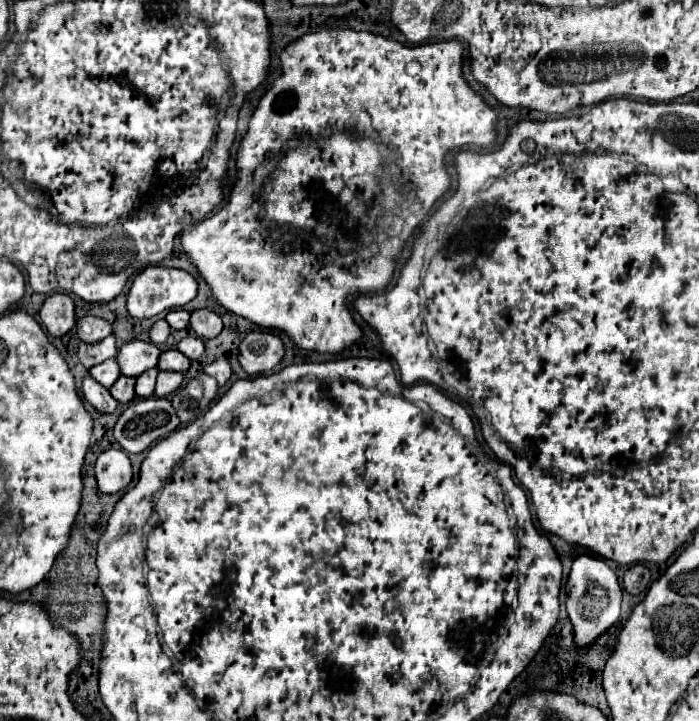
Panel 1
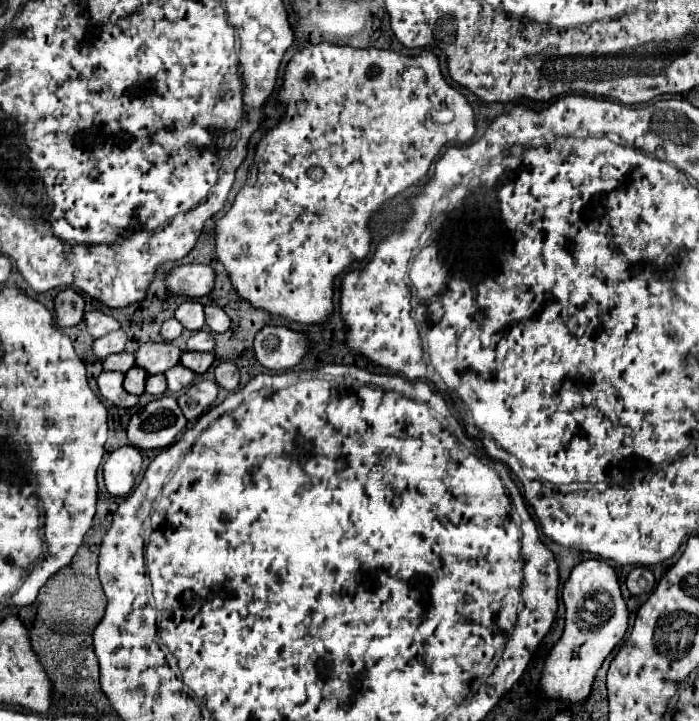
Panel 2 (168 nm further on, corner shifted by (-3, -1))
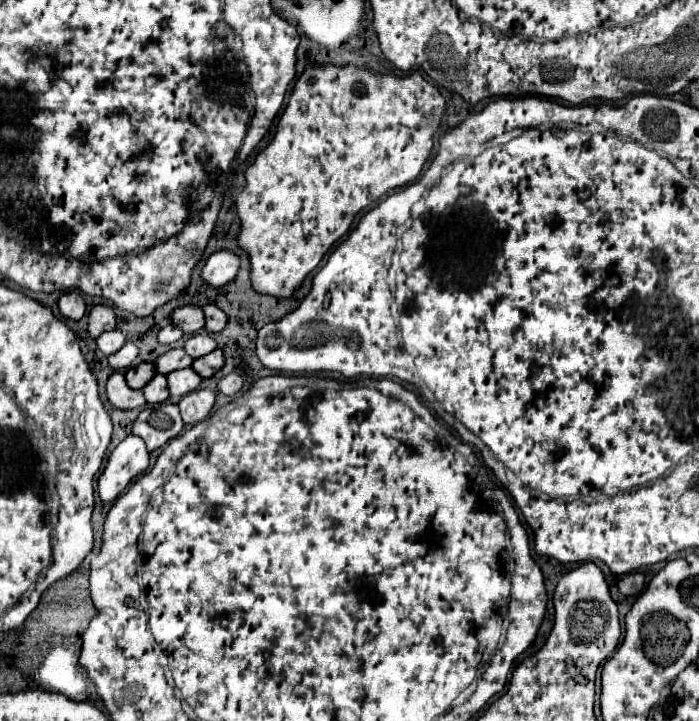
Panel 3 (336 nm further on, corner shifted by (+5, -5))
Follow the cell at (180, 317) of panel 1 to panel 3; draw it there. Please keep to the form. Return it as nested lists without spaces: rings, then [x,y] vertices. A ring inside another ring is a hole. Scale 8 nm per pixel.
[[[185,305],[173,311],[173,325],[177,325],[183,333],[193,335],[199,333],[205,327],[205,317],[201,307],[197,305]]]

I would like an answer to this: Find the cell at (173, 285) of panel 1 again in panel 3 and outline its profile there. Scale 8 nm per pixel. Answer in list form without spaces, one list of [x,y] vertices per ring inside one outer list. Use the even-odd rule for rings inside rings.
[[[217,251],[213,253],[203,271],[201,271],[201,277],[207,285],[213,285],[213,287],[223,287],[227,285],[229,281],[235,279],[237,271],[239,271],[239,265],[241,265],[241,257],[235,253],[235,251]]]

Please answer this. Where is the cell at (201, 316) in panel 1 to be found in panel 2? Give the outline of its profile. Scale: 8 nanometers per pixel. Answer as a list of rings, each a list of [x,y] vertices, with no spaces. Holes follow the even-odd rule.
[[[207,305],[205,307],[205,325],[207,329],[211,329],[213,333],[225,333],[229,329],[229,317],[225,315],[223,309],[215,307],[215,305]]]

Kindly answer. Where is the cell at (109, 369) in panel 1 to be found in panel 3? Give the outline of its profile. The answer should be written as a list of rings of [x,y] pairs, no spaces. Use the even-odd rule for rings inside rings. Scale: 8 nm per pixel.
[[[125,343],[117,353],[113,353],[113,355],[107,357],[109,359],[109,367],[117,369],[117,371],[123,371],[123,369],[131,367],[131,363],[137,357],[137,353],[139,353],[139,349],[137,349],[135,343]]]

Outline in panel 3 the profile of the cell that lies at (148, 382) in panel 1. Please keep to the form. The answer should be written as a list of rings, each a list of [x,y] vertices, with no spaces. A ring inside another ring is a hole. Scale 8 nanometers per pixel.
[[[155,375],[155,377],[143,387],[143,395],[145,395],[147,403],[151,403],[151,405],[161,405],[163,401],[167,401],[167,399],[169,399],[167,377],[165,377],[165,375]]]

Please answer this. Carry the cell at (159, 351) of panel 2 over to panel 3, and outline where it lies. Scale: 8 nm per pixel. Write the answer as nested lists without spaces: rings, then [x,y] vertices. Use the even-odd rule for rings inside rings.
[[[171,349],[171,351],[163,353],[161,357],[157,357],[153,363],[157,365],[157,373],[167,375],[169,371],[183,369],[183,367],[191,367],[193,357],[189,357],[189,355],[185,353],[185,349]]]

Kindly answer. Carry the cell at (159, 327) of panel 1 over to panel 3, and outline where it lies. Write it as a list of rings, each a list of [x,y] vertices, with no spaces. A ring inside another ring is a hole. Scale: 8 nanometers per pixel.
[[[167,325],[167,327],[163,327],[159,331],[159,343],[161,345],[177,343],[181,337],[183,337],[183,331],[179,331],[179,327],[175,327],[175,325]]]

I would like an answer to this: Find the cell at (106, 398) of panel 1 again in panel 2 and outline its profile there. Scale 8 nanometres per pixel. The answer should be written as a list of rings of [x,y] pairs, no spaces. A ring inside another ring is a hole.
[[[109,371],[109,373],[101,373],[97,377],[97,387],[101,391],[101,395],[115,407],[135,407],[139,397],[135,395],[129,395],[125,389],[123,389],[123,373],[117,373],[117,371]]]

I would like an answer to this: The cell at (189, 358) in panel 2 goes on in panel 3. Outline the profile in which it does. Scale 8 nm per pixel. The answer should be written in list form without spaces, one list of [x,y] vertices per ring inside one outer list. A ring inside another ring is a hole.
[[[215,349],[209,355],[203,355],[193,361],[193,369],[199,371],[201,377],[213,377],[223,365],[225,365],[225,353],[221,349]]]

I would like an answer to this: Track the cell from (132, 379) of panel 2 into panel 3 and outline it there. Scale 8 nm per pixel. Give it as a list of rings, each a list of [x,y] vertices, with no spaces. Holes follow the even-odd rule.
[[[139,363],[137,367],[131,367],[125,371],[127,385],[133,389],[143,389],[153,377],[155,377],[155,365],[153,363]]]

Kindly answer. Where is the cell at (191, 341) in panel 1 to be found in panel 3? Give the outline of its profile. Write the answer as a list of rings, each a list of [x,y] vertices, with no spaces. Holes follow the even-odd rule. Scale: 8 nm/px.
[[[195,333],[185,343],[185,351],[195,359],[203,357],[203,355],[215,351],[215,349],[217,349],[217,341],[209,333]]]

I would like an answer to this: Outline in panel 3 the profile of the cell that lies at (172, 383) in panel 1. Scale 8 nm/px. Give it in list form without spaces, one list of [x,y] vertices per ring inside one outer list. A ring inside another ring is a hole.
[[[189,367],[189,369],[171,371],[171,373],[167,375],[167,381],[169,381],[169,391],[171,391],[171,395],[183,397],[183,395],[195,391],[195,389],[199,387],[199,383],[203,381],[203,377],[197,375],[197,373]]]

